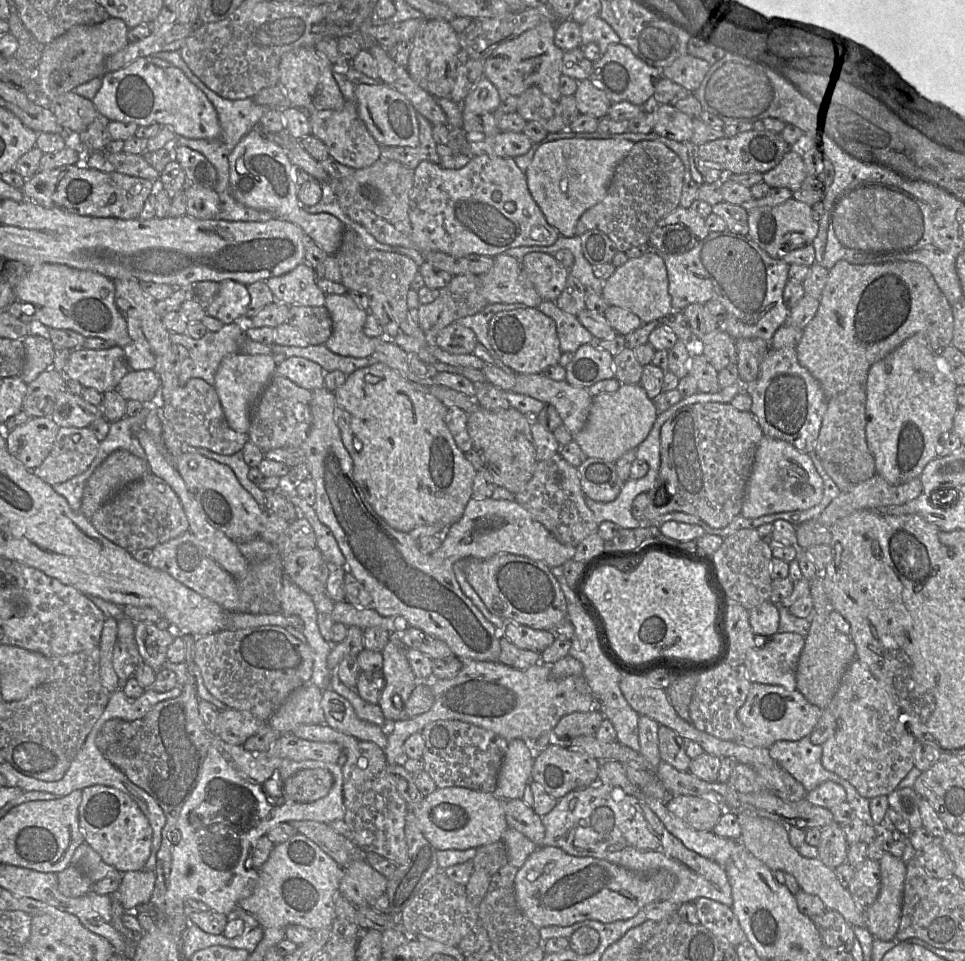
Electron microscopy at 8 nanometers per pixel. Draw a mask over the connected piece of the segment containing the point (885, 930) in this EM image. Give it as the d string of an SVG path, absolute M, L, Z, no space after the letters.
M889 852L879 863L881 888L876 901L865 912L866 927L875 939L890 941L900 926L907 865Z

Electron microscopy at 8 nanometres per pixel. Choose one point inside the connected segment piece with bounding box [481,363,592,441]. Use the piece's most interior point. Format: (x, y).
(572, 404)

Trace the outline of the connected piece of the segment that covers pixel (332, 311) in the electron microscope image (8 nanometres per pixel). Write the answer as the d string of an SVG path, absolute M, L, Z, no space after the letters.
M348 293L326 294L325 307L331 316L333 331L324 345L333 353L355 358L369 357L386 338L364 334L369 312L358 306Z

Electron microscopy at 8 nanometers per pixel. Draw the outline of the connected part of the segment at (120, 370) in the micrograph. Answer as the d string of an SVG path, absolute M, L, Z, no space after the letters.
M73 349L62 372L67 379L79 382L84 388L93 388L104 394L114 390L130 371L124 349Z

